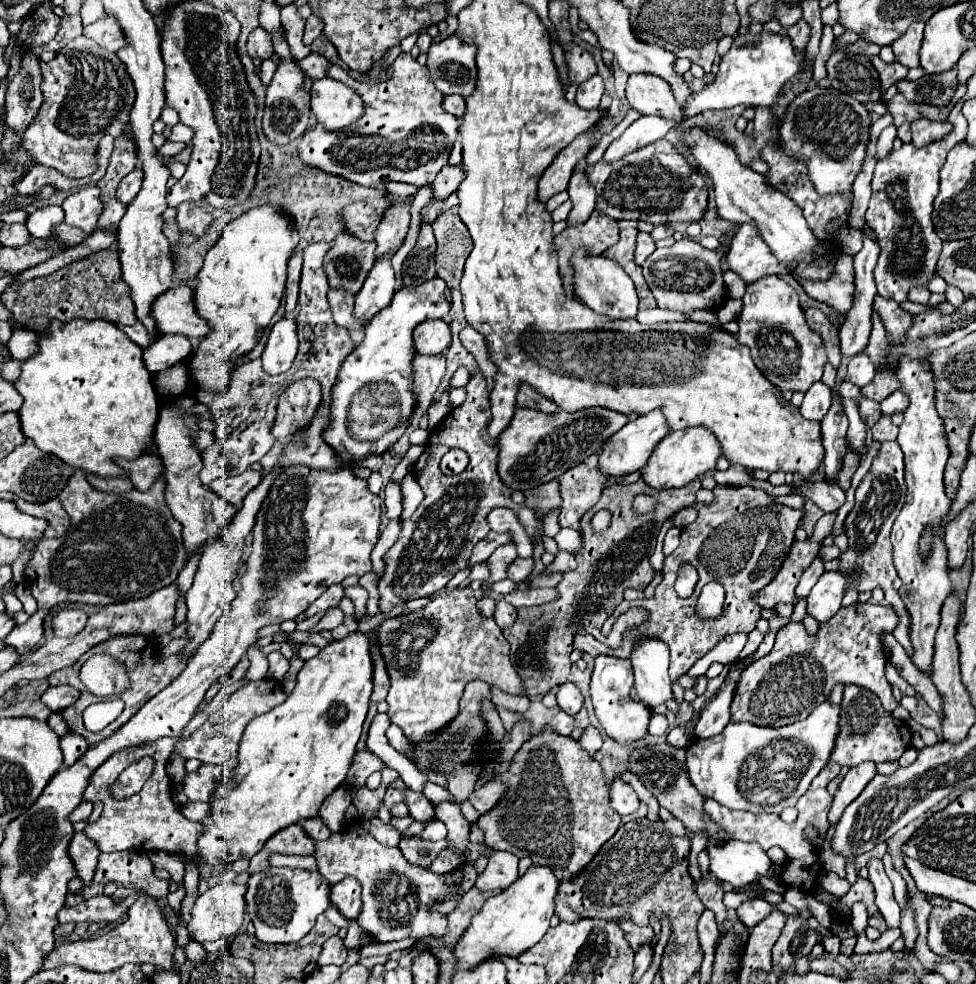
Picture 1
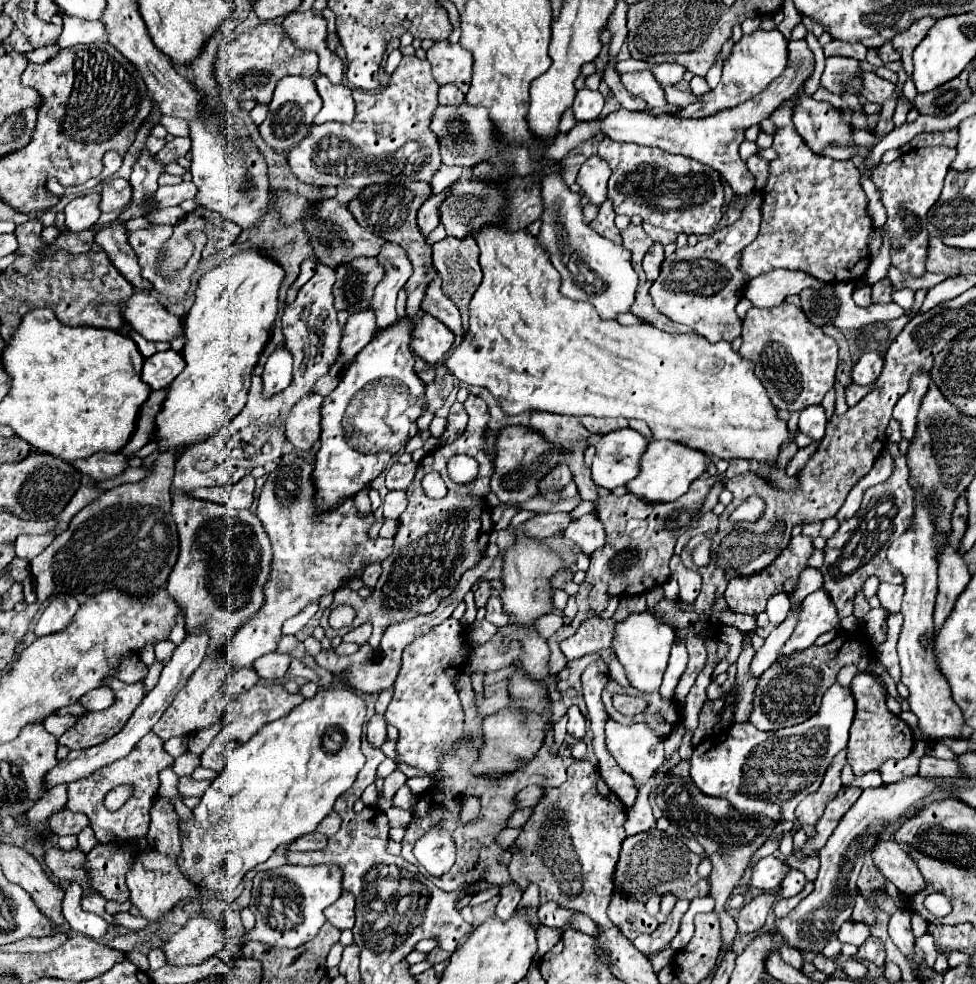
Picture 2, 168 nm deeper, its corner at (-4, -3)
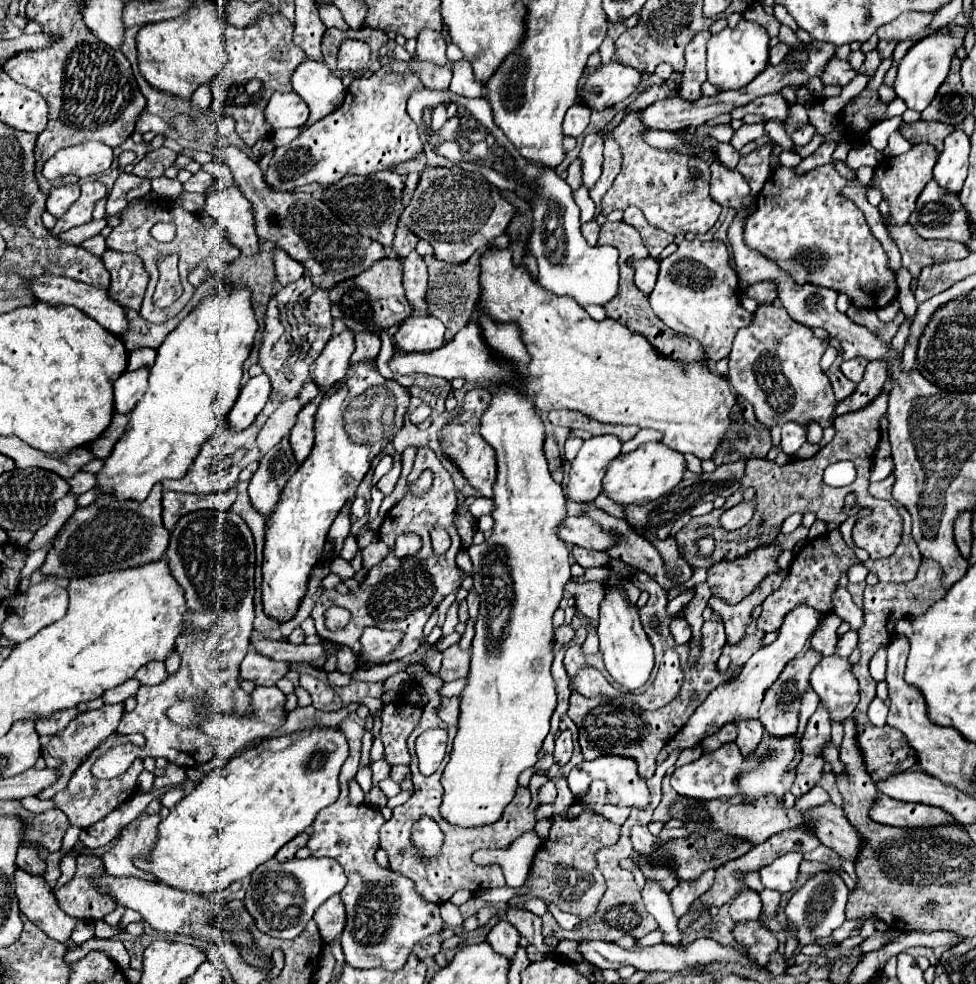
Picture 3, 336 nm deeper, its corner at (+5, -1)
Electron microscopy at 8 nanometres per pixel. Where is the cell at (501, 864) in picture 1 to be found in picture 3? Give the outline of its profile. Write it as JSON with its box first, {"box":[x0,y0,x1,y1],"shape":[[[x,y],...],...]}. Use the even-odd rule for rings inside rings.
{"box":[487,919,521,959],"shape":[[[505,919],[497,921],[495,927],[487,935],[487,941],[493,945],[493,949],[497,953],[503,953],[507,959],[513,957],[519,939],[521,939],[521,935],[517,933],[517,929],[513,929],[513,925],[509,925],[509,921],[505,921]]]}

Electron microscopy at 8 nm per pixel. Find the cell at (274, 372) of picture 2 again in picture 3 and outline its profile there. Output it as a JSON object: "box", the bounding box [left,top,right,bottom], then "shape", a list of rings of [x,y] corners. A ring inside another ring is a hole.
{"box":[97,287,271,501],"shape":[[[219,287],[195,305],[157,349],[149,389],[131,411],[125,435],[97,473],[97,485],[105,493],[117,499],[143,501],[155,483],[187,473],[201,445],[221,427],[225,417],[225,423],[235,429],[245,429],[255,421],[271,393],[269,377],[263,373],[249,379],[241,389],[243,363],[251,355],[257,331],[249,289],[237,293],[237,289]]]}

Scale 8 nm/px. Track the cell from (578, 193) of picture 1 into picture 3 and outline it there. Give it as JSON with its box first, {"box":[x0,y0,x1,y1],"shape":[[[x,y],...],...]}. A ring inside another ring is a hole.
{"box":[579,133,603,189],"shape":[[[591,133],[583,139],[583,147],[579,153],[581,171],[583,171],[583,185],[591,189],[601,177],[601,163],[603,163],[603,141],[599,135]]]}

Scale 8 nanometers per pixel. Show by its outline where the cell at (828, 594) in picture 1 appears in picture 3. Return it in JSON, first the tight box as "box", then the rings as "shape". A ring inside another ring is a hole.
{"box":[657,605,821,763],"shape":[[[799,605],[799,607],[791,609],[785,615],[785,621],[783,621],[781,629],[777,631],[777,639],[773,643],[761,647],[745,663],[743,671],[739,673],[739,677],[735,681],[731,681],[727,685],[719,685],[717,689],[713,689],[713,693],[709,693],[709,697],[691,715],[691,719],[687,721],[687,725],[665,745],[665,749],[661,749],[657,761],[661,763],[671,749],[685,749],[685,747],[697,745],[705,735],[715,733],[725,723],[733,723],[737,719],[757,719],[757,711],[759,711],[759,705],[761,705],[765,689],[769,689],[773,685],[773,681],[783,671],[783,665],[787,665],[789,659],[797,657],[803,651],[807,639],[813,635],[813,631],[817,629],[819,621],[821,621],[821,613],[817,613],[817,609],[813,609],[809,605]]]}

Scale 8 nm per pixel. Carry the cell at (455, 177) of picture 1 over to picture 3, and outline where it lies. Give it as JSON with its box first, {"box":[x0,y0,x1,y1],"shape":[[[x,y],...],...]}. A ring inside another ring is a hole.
{"box":[393,223,419,257],"shape":[[[399,223],[397,231],[395,231],[393,255],[395,255],[395,257],[397,257],[397,255],[399,255],[399,257],[407,257],[407,255],[415,249],[417,241],[419,241],[419,237],[417,237],[405,223]]]}

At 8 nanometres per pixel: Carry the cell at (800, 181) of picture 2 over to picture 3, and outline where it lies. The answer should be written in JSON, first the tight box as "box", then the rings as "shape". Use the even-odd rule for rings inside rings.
{"box":[743,165,897,309],"shape":[[[821,165],[807,173],[797,173],[795,167],[775,167],[769,181],[765,181],[761,193],[757,195],[757,211],[747,217],[747,223],[743,227],[745,245],[775,261],[797,283],[823,285],[847,293],[857,307],[879,309],[897,295],[895,273],[889,269],[887,253],[873,237],[863,211],[853,201],[843,197],[841,189],[845,185],[847,181],[835,171],[833,165]]]}

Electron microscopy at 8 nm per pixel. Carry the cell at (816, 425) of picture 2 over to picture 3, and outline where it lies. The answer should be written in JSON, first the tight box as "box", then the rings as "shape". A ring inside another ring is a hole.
{"box":[781,421,807,457],"shape":[[[789,421],[783,425],[783,435],[781,435],[781,445],[783,451],[793,457],[797,453],[797,449],[807,441],[807,429],[797,425],[795,421]]]}

